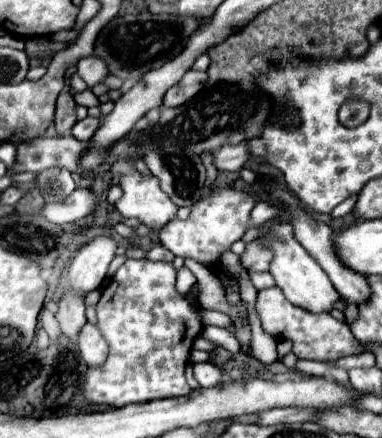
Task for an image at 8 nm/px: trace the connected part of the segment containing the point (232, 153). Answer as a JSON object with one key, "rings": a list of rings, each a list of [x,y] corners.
{"rings":[[[237,144],[237,146],[223,146],[213,152],[213,164],[221,172],[237,172],[245,166],[249,158],[247,144]]]}

